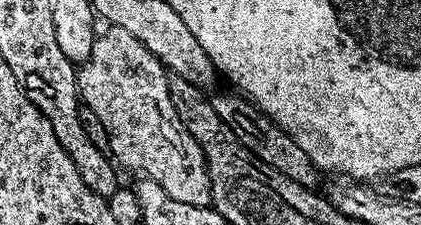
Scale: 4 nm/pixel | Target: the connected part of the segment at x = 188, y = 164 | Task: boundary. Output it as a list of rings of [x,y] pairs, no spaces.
[[[108,26],[106,30],[104,35],[103,32],[96,34],[89,57],[78,64],[77,78],[82,106],[93,109],[101,125],[105,125],[105,133],[109,133],[109,151],[114,162],[120,168],[128,167],[152,179],[161,185],[161,189],[165,189],[165,193],[169,193],[169,197],[173,197],[173,201],[210,207],[211,179],[207,176],[207,162],[201,145],[197,145],[195,138],[185,129],[181,117],[177,117],[177,109],[173,109],[167,88],[168,72],[159,59],[153,57],[153,53],[149,53],[149,49],[145,49],[137,37],[133,37],[133,33],[113,26]]]

